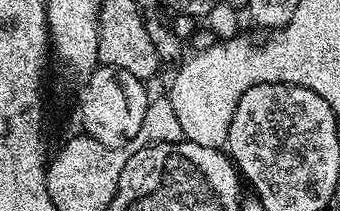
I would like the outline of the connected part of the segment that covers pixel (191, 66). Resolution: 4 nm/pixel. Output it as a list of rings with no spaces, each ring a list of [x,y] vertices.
[[[229,40],[214,41],[214,46],[206,48],[202,54],[193,54],[181,67],[177,70],[177,75],[173,78],[173,83],[169,86],[169,106],[173,109],[173,118],[177,121],[177,126],[181,129],[180,137],[187,142],[194,142],[195,144],[203,144],[203,148],[215,148],[221,150],[222,147],[228,143],[229,140],[229,125],[231,124],[231,116],[233,115],[233,108],[235,105],[235,90],[233,94],[233,45],[234,43]]]

